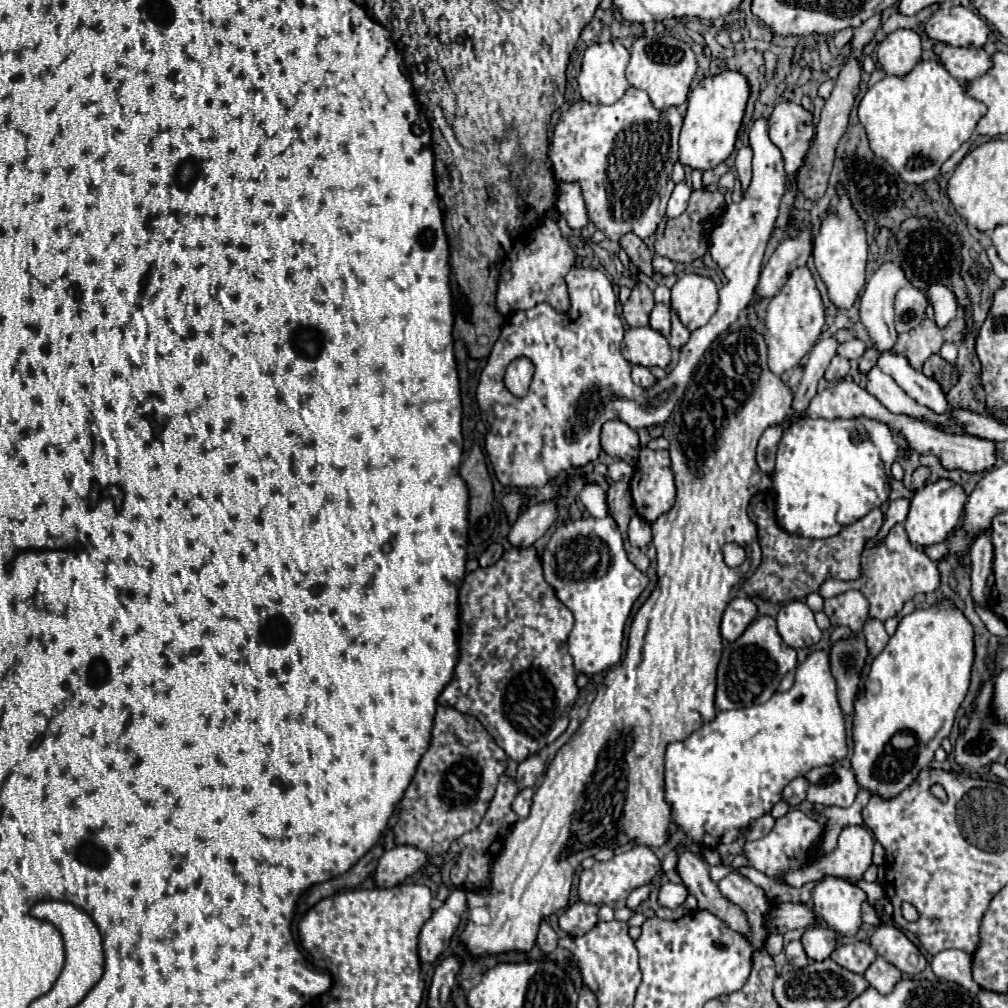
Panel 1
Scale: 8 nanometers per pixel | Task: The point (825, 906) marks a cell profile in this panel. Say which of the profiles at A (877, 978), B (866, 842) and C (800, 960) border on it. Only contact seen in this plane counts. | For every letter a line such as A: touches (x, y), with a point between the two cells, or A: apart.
A: apart
B: touches (835, 875)
C: apart

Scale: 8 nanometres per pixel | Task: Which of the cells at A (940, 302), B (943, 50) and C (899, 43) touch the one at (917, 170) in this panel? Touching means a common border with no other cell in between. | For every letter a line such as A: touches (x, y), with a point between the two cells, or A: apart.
A: apart
B: touches (947, 70)
C: touches (907, 74)

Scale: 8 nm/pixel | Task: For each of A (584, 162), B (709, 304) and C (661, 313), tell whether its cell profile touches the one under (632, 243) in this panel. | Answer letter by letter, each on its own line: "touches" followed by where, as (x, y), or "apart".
A: touches (633, 233)
B: apart
C: apart

